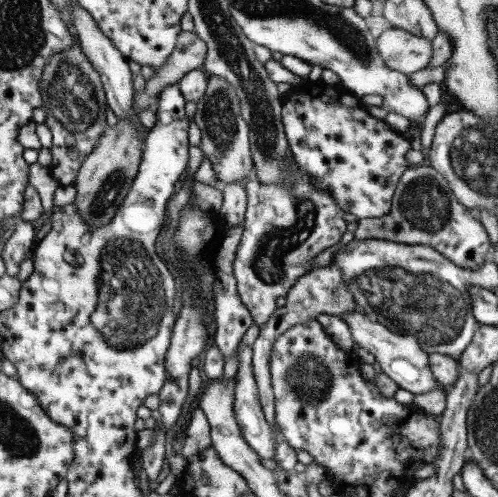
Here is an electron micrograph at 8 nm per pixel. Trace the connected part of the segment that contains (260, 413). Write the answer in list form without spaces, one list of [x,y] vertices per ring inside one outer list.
[[[239,343],[239,365],[238,374],[236,375],[235,386],[235,416],[237,416],[237,422],[241,426],[241,432],[243,432],[243,438],[249,442],[249,446],[261,456],[261,458],[274,459],[276,440],[273,430],[271,430],[271,424],[267,422],[263,406],[261,404],[261,396],[258,390],[258,385],[254,376],[254,345],[247,345],[247,343]]]

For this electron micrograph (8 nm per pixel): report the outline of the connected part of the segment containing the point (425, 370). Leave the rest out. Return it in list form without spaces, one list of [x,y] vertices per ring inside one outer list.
[[[361,311],[346,313],[340,319],[346,323],[351,339],[357,346],[364,348],[374,356],[374,361],[379,364],[383,374],[387,375],[399,389],[407,390],[411,394],[425,394],[429,390],[444,391],[444,386],[439,385],[433,377],[429,367],[428,354],[419,348],[415,337],[401,336],[391,332],[379,319],[366,316]]]

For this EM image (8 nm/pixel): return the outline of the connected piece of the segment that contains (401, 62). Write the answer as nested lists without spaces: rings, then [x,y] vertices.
[[[391,27],[383,31],[375,38],[375,47],[389,69],[408,75],[429,64],[431,60],[429,40],[410,34],[401,28]]]

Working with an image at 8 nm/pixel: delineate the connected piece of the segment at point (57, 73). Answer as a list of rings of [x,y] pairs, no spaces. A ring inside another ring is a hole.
[[[79,38],[75,46],[49,58],[41,84],[44,100],[42,108],[45,108],[47,118],[56,118],[57,122],[70,132],[87,132],[110,107],[101,74],[95,70],[91,60],[83,52],[83,44]]]

